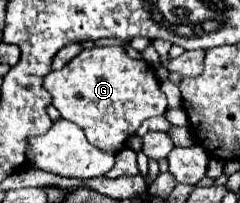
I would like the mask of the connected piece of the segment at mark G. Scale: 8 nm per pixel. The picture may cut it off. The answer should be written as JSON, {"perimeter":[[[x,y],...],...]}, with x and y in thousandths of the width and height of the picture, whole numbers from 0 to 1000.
{"perimeter":[[[517,227],[358,236],[275,335],[192,365],[175,414],[250,571],[350,631],[367,700],[458,759],[500,749],[608,581],[683,562],[700,522],[633,325],[550,296]]]}

